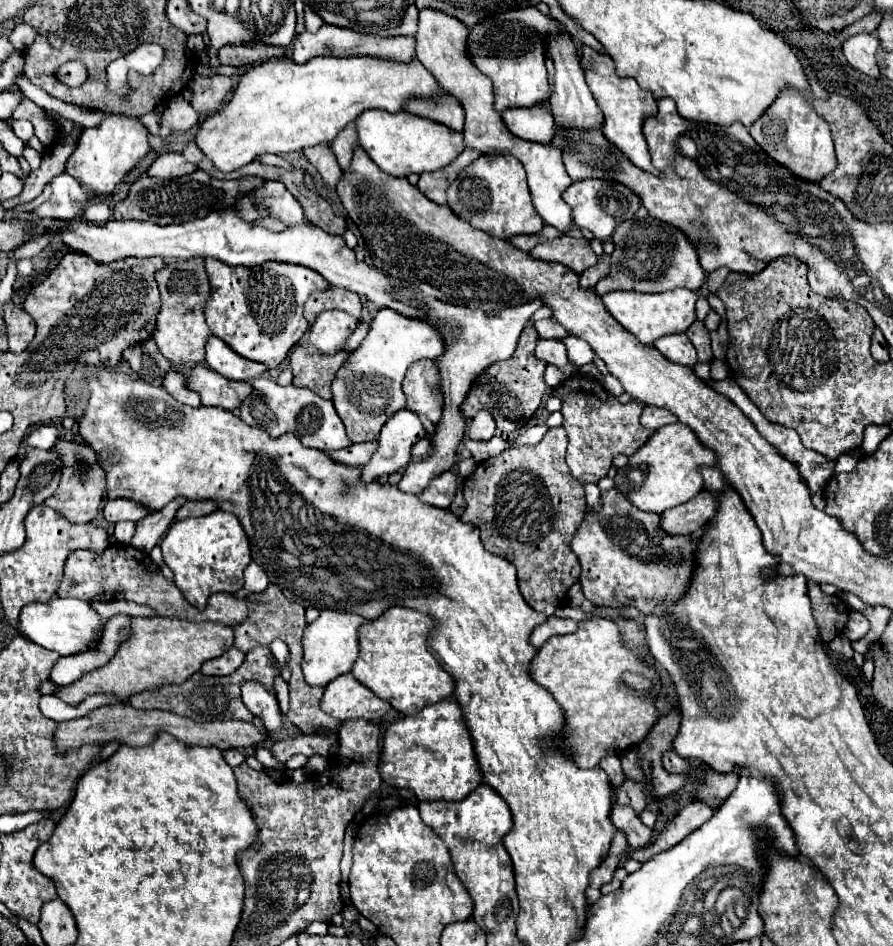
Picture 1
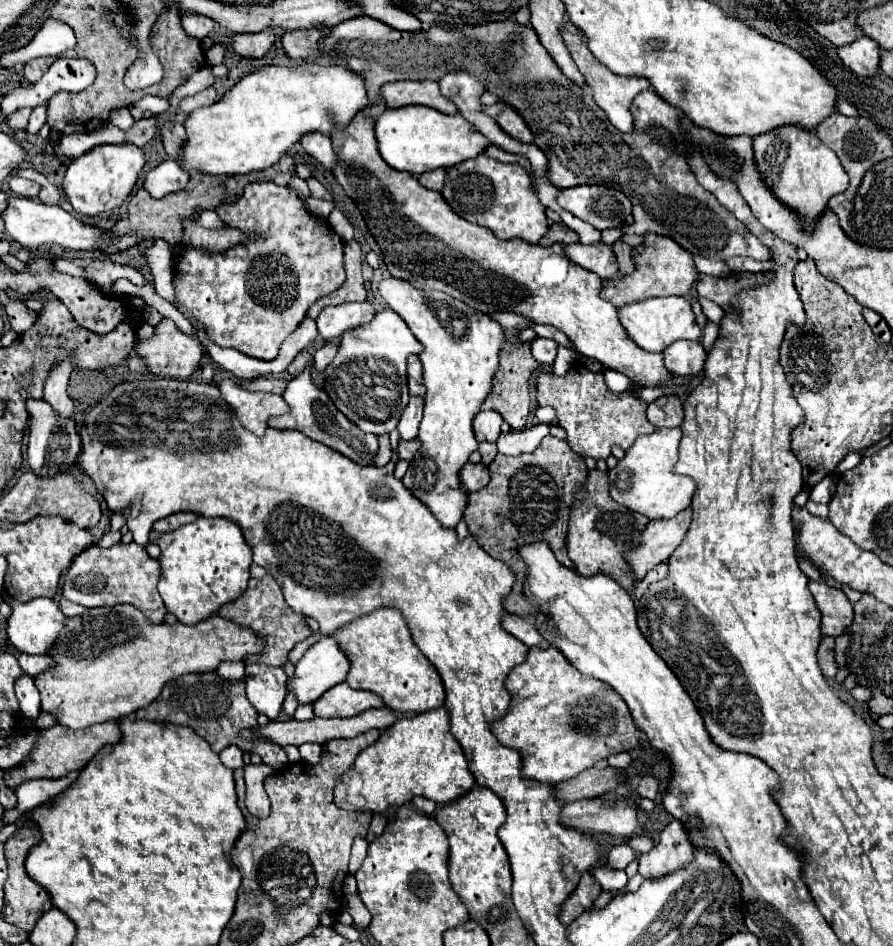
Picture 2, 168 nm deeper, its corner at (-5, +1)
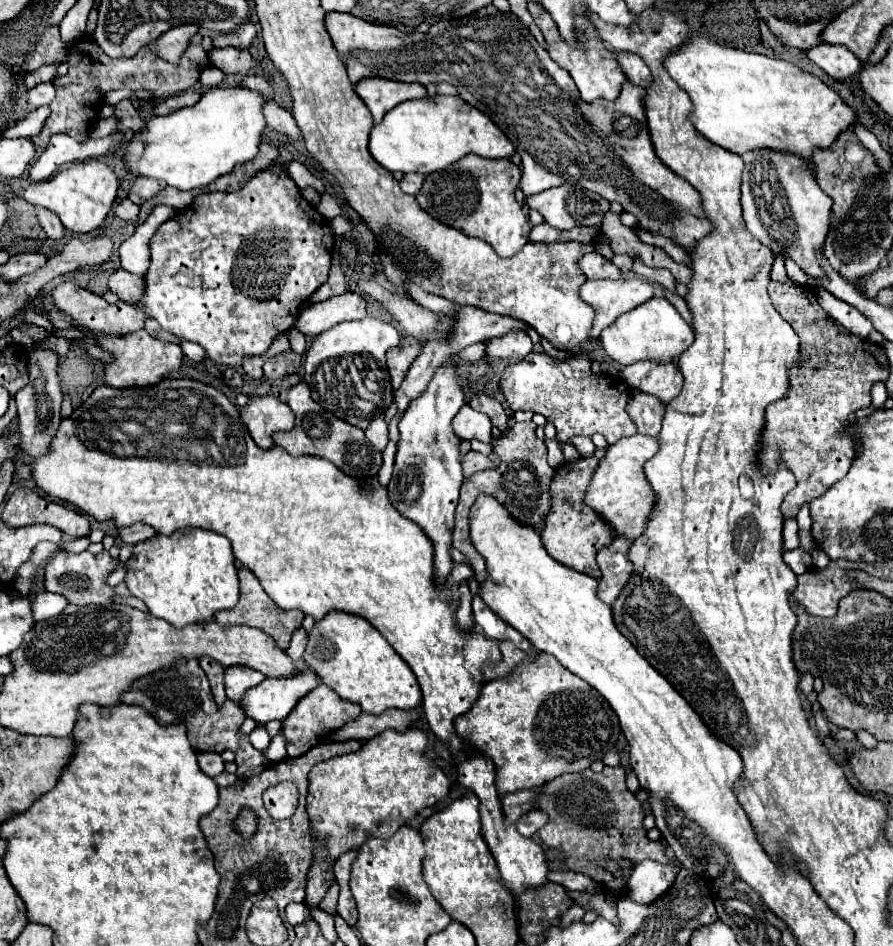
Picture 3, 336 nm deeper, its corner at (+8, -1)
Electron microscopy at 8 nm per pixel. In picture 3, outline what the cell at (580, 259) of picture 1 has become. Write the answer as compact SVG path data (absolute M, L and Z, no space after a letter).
M586 253L578 261L580 271L586 275L586 279L620 279L620 269L600 253Z

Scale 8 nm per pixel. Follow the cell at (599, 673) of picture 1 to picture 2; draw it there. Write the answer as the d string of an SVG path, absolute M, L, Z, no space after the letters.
M553 645L547 649L531 647L527 659L511 669L507 677L507 691L511 695L507 713L505 717L489 723L489 727L493 729L493 735L501 741L501 745L519 751L519 755L523 757L521 775L525 779L535 779L541 783L561 783L577 777L581 771L593 767L601 759L637 747L641 731L635 727L625 701L607 683L579 673Z

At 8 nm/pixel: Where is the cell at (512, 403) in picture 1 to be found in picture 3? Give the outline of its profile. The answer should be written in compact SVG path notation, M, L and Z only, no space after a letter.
M476 391L476 393L472 393L472 399L470 399L468 405L472 409L482 411L484 415L488 415L492 425L498 427L500 431L504 431L508 427L508 415L506 415L504 407L496 401L496 397L492 397L492 395L484 393L484 391Z

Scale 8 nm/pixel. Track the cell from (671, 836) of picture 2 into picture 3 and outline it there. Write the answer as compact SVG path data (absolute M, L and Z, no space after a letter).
M652 859L638 863L628 879L628 895L638 903L652 903L674 883L680 867L676 859L670 859L666 865Z

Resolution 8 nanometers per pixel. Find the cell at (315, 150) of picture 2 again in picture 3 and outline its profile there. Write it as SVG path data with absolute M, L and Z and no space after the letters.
M268 103L268 107L264 107L264 115L268 119L268 125L274 131L278 131L278 133L282 133L282 135L286 135L290 139L296 139L296 141L304 139L300 127L296 125L296 119L292 117L290 111L276 107L276 103Z

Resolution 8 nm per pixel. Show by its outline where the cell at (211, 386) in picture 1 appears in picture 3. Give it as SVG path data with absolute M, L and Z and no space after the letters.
M250 395L248 403L238 407L238 411L252 439L262 449L272 447L270 435L274 431L288 431L294 427L294 415L290 407L272 395Z

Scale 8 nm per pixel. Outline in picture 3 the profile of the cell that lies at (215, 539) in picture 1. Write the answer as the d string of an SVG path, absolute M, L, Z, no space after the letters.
M176 529L172 535L156 535L132 547L126 583L130 593L142 599L154 617L174 627L208 621L220 609L238 603L238 571L228 539L206 529Z

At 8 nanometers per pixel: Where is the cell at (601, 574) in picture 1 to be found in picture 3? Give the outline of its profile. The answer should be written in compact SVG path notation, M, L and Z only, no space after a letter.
M596 457L578 459L574 463L562 463L562 467L556 471L552 485L550 485L552 509L546 517L546 525L540 535L542 535L544 549L548 551L550 557L554 557L556 561L560 561L562 565L566 565L574 571L600 579L600 569L596 565L598 547L608 545L608 541L612 543L616 533L614 533L612 525L604 523L604 519L584 503L584 493L592 481L596 467L598 467Z

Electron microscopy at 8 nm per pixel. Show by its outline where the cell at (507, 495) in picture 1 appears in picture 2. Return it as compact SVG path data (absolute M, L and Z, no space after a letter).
M547 435L533 453L523 453L517 457L509 457L499 453L495 461L489 465L491 481L485 489L469 493L469 505L465 509L465 523L473 539L495 559L503 561L513 573L515 583L505 597L505 607L515 615L535 615L537 609L523 597L523 581L527 567L517 553L517 545L547 541L557 561L565 567L573 567L567 549L565 535L569 523L569 511L573 505L573 493L585 483L587 465L583 457L577 457L569 449L567 441L561 441L553 435Z

